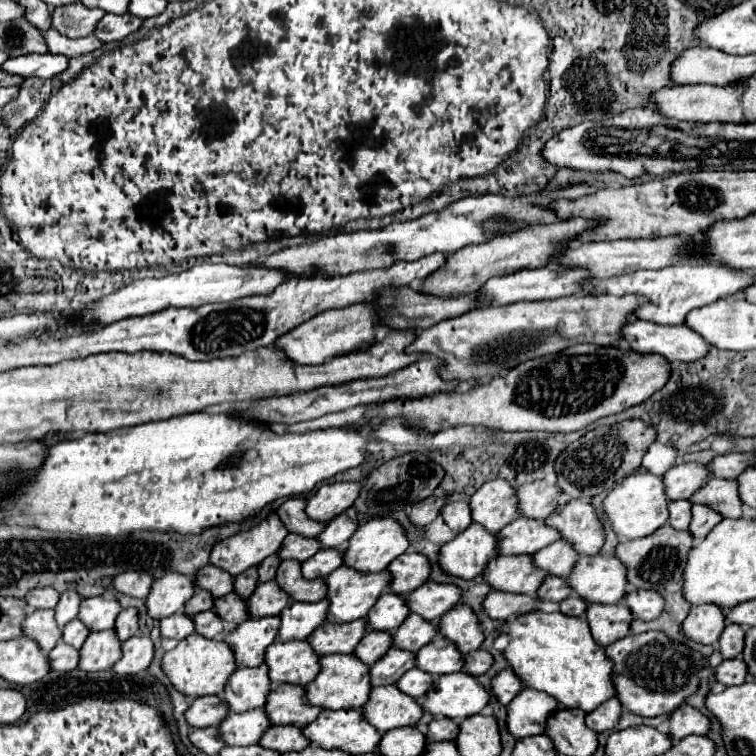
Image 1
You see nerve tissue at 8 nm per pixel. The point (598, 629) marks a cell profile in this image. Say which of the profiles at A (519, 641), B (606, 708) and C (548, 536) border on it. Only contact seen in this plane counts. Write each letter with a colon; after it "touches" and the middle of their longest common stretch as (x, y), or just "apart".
A: touches (591, 634)
B: apart
C: apart

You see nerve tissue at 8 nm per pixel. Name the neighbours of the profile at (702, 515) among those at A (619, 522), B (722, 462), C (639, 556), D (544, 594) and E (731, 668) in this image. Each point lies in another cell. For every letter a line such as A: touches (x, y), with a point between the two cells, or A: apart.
A: apart
B: apart
C: touches (691, 535)
D: apart
E: apart

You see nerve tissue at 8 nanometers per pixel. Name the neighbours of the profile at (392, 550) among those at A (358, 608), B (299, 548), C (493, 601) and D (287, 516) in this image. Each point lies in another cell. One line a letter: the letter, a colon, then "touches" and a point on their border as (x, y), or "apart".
A: touches (361, 572)
B: apart
C: apart
D: apart

